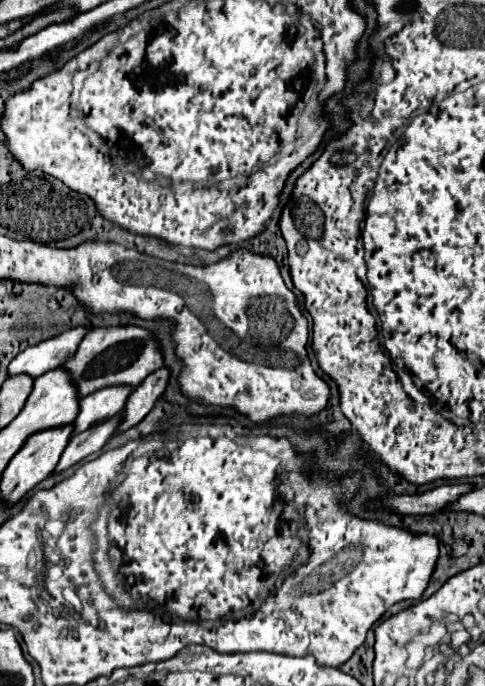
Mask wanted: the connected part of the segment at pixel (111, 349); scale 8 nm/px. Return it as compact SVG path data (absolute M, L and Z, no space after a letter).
M137 326L119 328L93 328L81 340L73 358L69 358L61 368L71 374L73 384L77 384L79 398L107 388L107 386L139 386L151 372L163 366L163 358L153 334Z

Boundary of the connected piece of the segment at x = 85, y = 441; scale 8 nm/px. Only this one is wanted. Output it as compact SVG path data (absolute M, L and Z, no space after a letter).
M121 414L113 416L111 420L107 420L107 422L99 424L99 426L89 428L87 432L81 432L81 434L73 436L69 440L67 448L63 450L63 454L61 454L61 458L59 458L57 466L55 466L55 472L59 474L59 472L75 466L77 462L81 462L83 458L87 458L89 454L99 452L105 446L105 442L113 436L113 432L117 430L119 420L121 420Z

